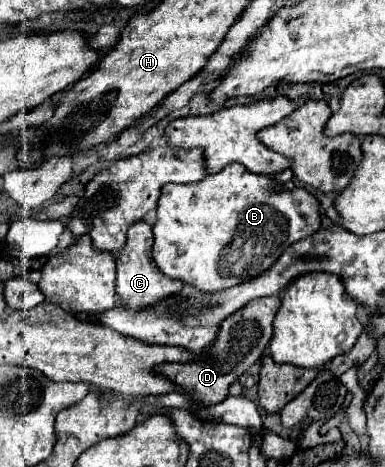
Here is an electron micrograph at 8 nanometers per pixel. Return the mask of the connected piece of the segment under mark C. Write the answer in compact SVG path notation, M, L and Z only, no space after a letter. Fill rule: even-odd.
M145 221L133 223L133 227L129 227L129 233L127 233L127 245L117 255L117 261L115 261L115 267L117 267L117 297L119 297L119 305L123 305L125 309L141 311L145 307L157 305L165 297L177 295L183 289L181 281L171 281L169 277L165 277L157 269L157 265L153 265L151 245L153 245L151 227Z

